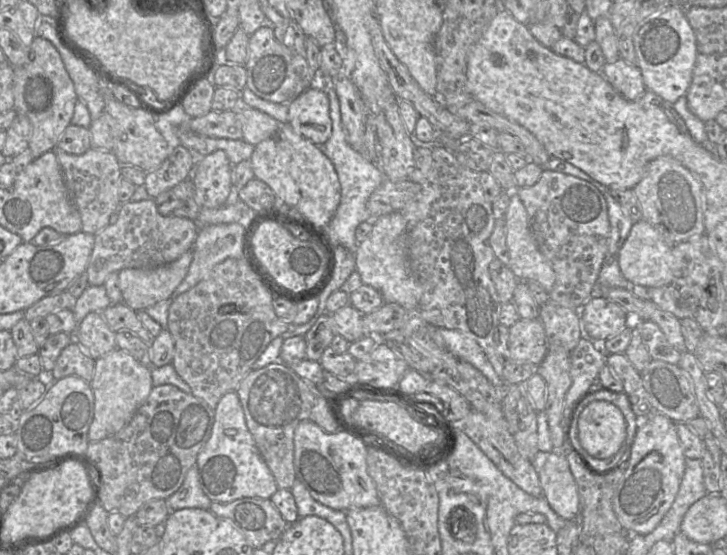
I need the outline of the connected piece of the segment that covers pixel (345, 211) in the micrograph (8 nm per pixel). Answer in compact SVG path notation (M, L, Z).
M332 110L333 129L330 138L320 145L323 153L330 159L337 172L341 187L341 199L337 210L324 228L328 239L333 246L342 246L350 251L354 251L357 246L356 228L365 221L372 221L367 202L371 194L385 181L385 176L375 164L362 156L348 142L346 132L342 125L336 120Z

